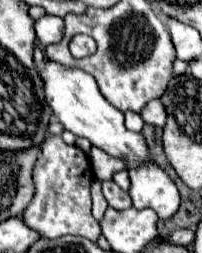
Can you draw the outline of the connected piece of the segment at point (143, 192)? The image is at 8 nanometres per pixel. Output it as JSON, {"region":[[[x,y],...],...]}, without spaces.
{"region":[[[152,160],[130,170],[130,196],[138,210],[152,208],[162,220],[176,214],[180,194],[172,178]]]}

